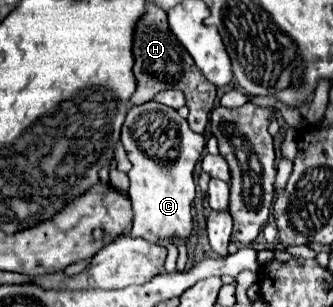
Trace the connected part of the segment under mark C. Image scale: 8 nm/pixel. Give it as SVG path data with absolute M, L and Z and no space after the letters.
M152 100L128 110L122 126L122 144L132 162L128 194L134 208L134 226L130 234L152 244L158 240L172 242L174 238L188 242L193 229L190 210L196 188L192 172L204 150L204 136L192 132L176 110Z

